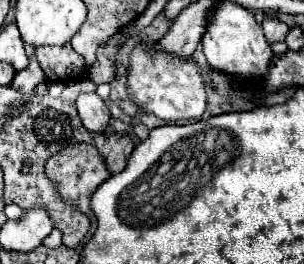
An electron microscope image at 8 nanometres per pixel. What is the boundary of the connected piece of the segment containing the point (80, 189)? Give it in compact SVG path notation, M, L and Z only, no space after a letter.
M69 145L65 147L61 153L53 155L47 163L45 163L45 175L51 179L51 183L55 185L57 193L61 200L77 208L85 215L91 217L91 229L89 233L85 235L85 239L91 239L93 233L95 233L95 217L93 217L93 211L90 207L91 195L93 191L111 175L101 159L101 155L97 153L95 147L91 145Z

